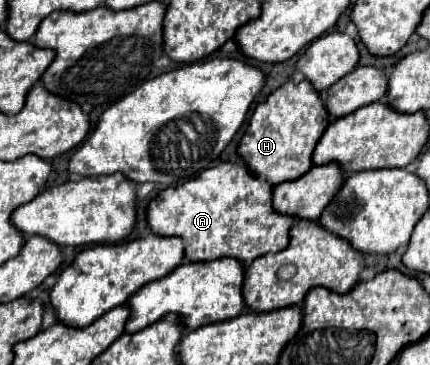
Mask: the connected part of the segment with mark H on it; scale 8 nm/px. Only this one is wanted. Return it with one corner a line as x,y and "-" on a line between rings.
306,79
300,83
288,81
254,109
238,153
244,157
246,165
270,185
292,181
302,177
314,165
314,147
328,125
330,113
326,111
326,105
314,85

